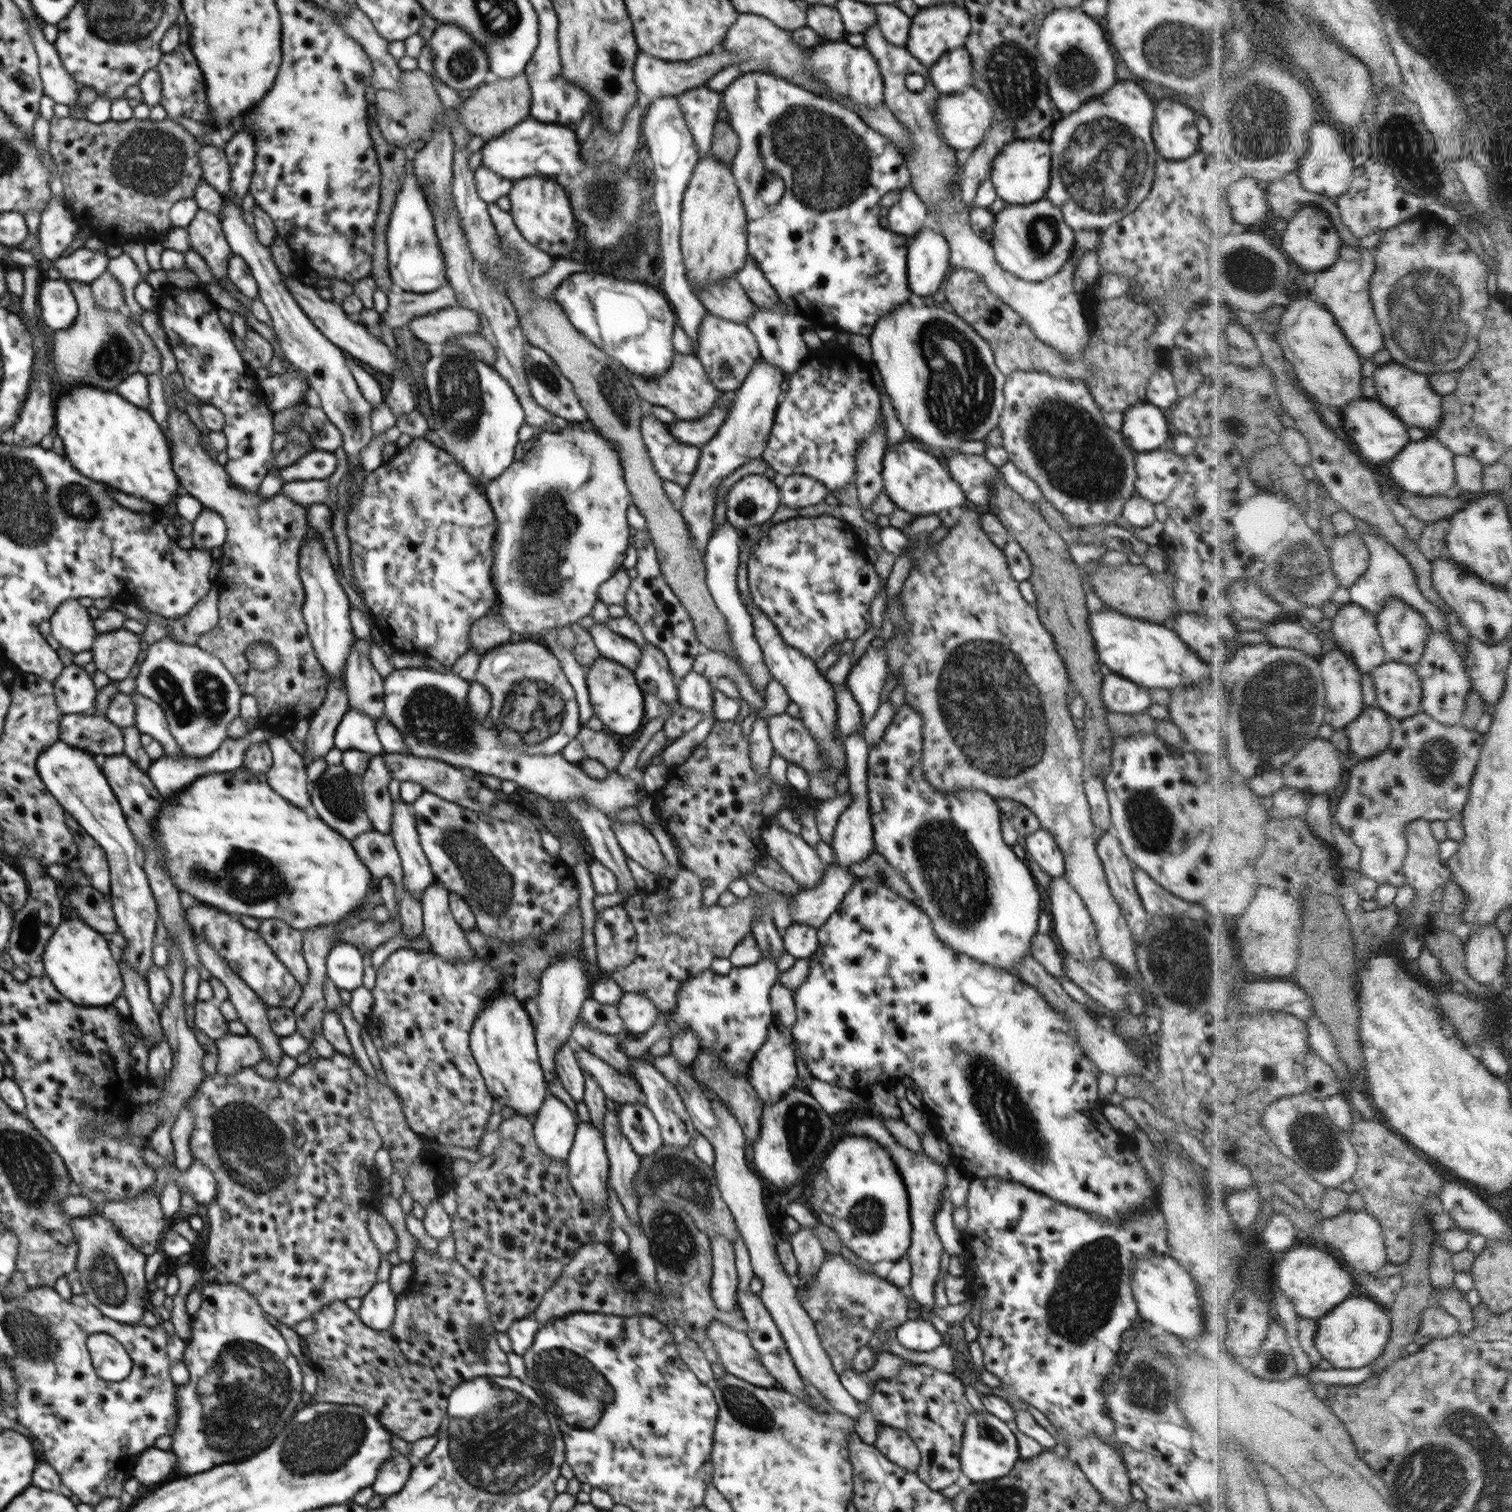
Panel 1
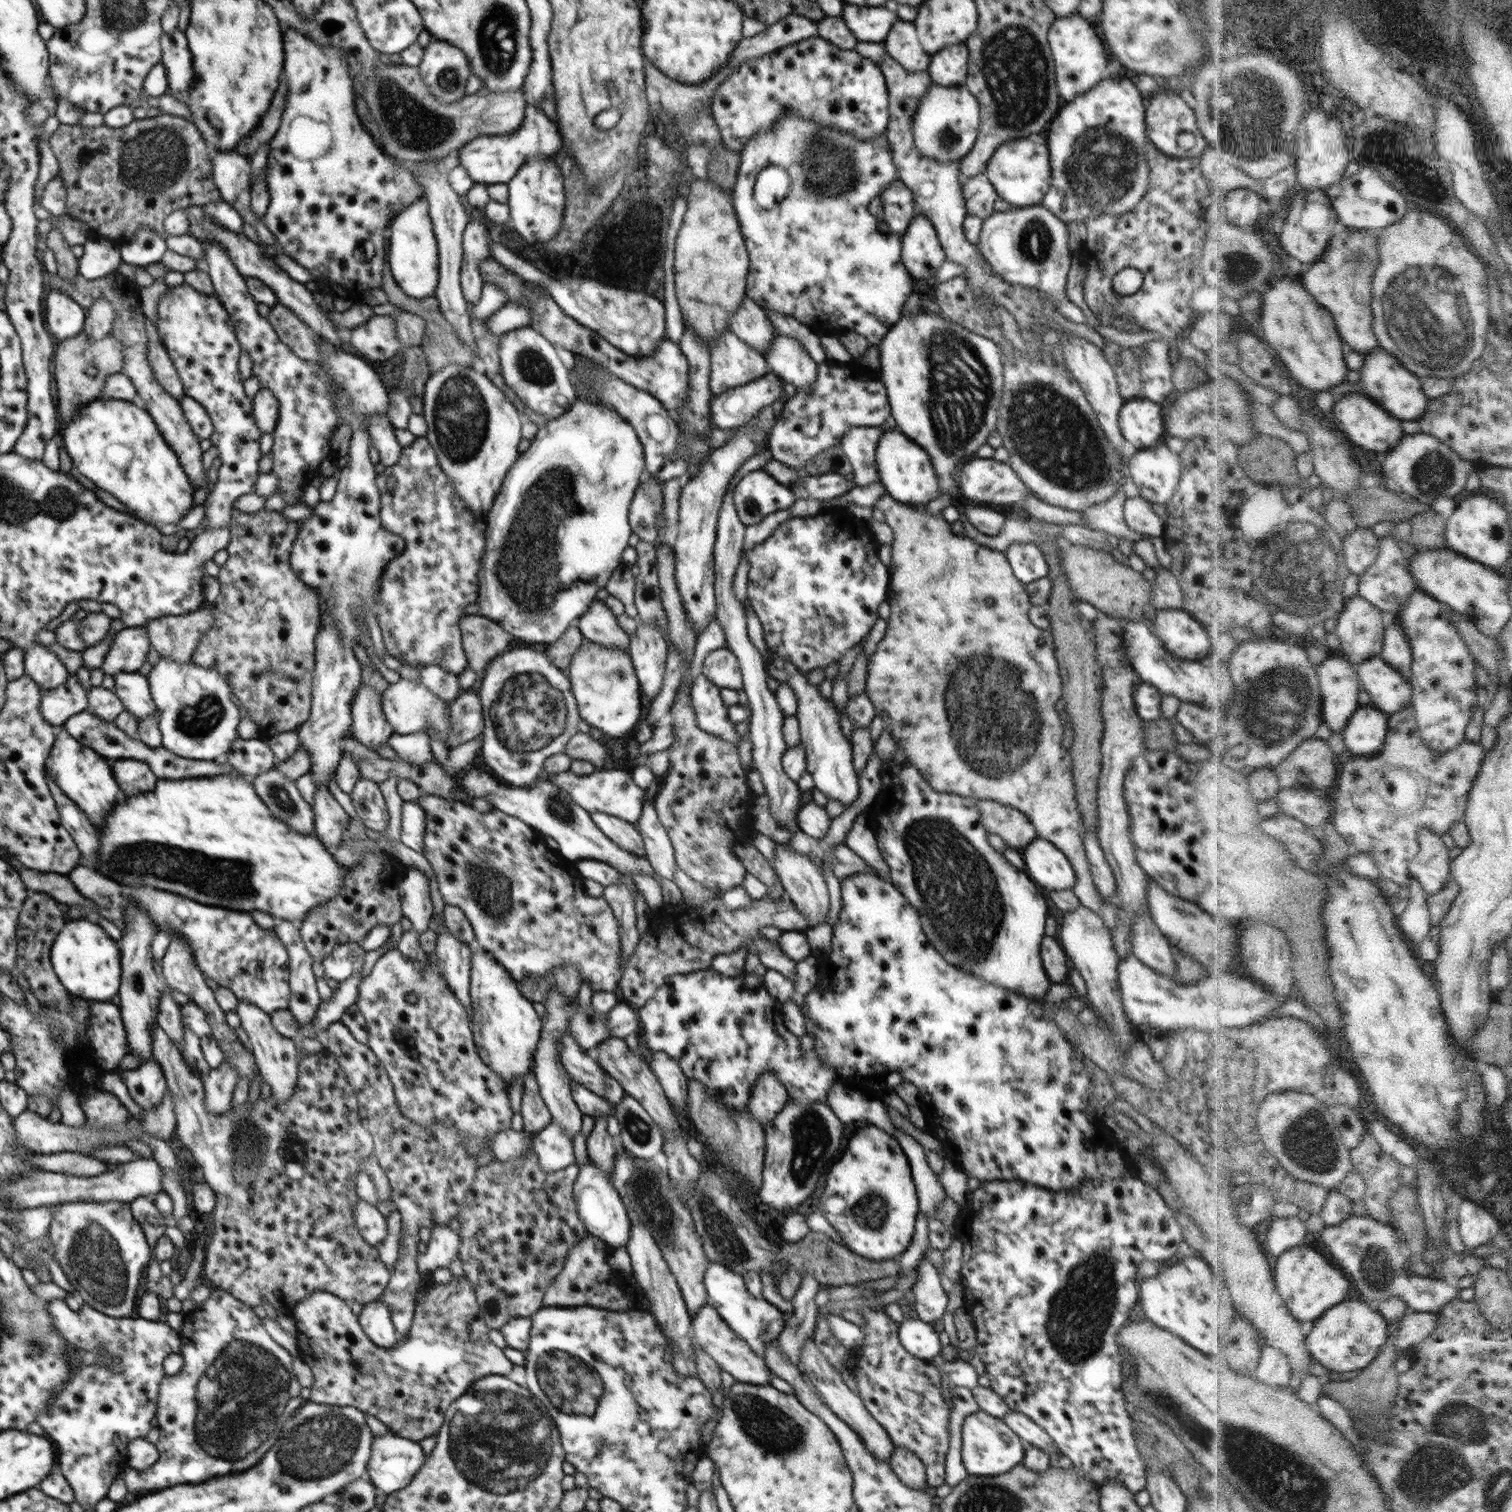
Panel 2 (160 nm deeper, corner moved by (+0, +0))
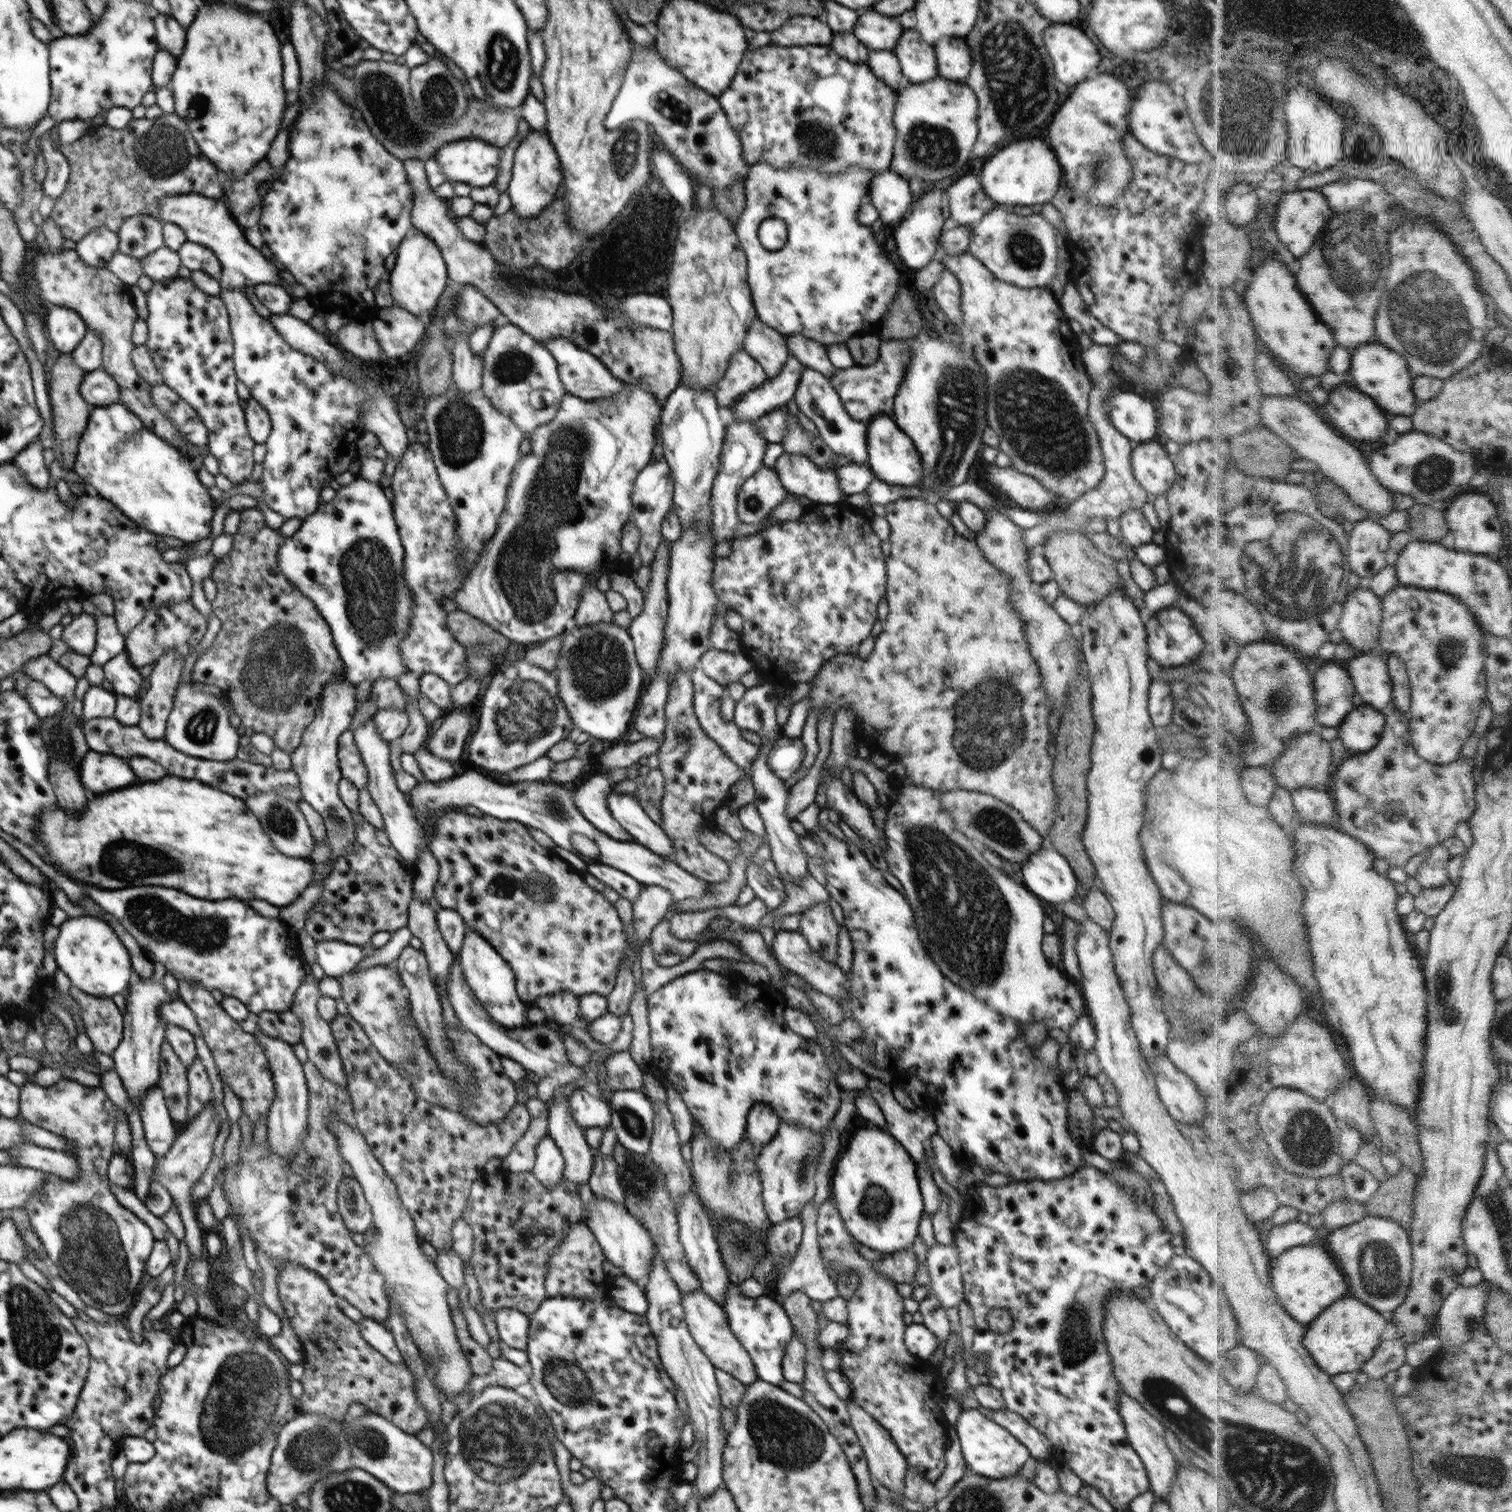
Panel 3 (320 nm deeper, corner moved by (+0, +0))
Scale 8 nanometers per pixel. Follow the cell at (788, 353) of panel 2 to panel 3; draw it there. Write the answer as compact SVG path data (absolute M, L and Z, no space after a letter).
M804 367L803 373L798 383L795 400L798 408L804 416L808 417L818 429L820 438L836 454L850 458L850 462L868 465L868 451L866 436L868 434L868 424L850 418L840 400L836 389L831 385L831 380L826 378L821 372Z

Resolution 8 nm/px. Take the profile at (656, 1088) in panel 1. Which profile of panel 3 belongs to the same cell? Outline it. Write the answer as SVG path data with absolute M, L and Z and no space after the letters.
M694 1186L689 1194L683 1198L681 1208L678 1208L677 1221L679 1224L680 1243L684 1246L690 1268L698 1278L702 1291L722 1307L731 1281L728 1278L726 1268L724 1268L718 1244L716 1244L713 1222L695 1193Z

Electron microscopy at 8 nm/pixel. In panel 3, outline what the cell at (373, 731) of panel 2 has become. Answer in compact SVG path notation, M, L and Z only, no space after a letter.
M373 716L365 720L353 732L353 737L360 751L362 761L364 761L364 765L368 770L366 790L370 792L374 803L376 803L383 816L385 825L383 831L387 835L391 846L413 868L417 864L417 860L419 860L420 847L424 845L424 830L422 830L422 824L420 824L416 815L412 814L412 808L407 802L406 795L400 792L396 786L395 772L390 762L390 745L385 740L382 740L377 733Z

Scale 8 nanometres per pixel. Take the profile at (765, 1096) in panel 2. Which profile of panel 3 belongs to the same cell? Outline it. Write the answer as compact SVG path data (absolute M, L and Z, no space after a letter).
M756 1103L748 1113L747 1124L745 1125L745 1136L756 1152L771 1141L776 1134L781 1118L776 1111L765 1103Z

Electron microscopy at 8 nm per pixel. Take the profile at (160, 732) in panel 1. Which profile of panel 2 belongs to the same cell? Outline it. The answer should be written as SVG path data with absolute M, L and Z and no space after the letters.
M121 672L113 676L114 692L140 722L144 717L156 713L157 706L151 697L148 679L139 672Z

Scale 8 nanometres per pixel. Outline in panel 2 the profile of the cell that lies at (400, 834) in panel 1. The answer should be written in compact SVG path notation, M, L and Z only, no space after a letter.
M407 866L405 870L405 877L398 885L402 915L412 922L416 932L426 932L433 920L428 877L414 866Z

